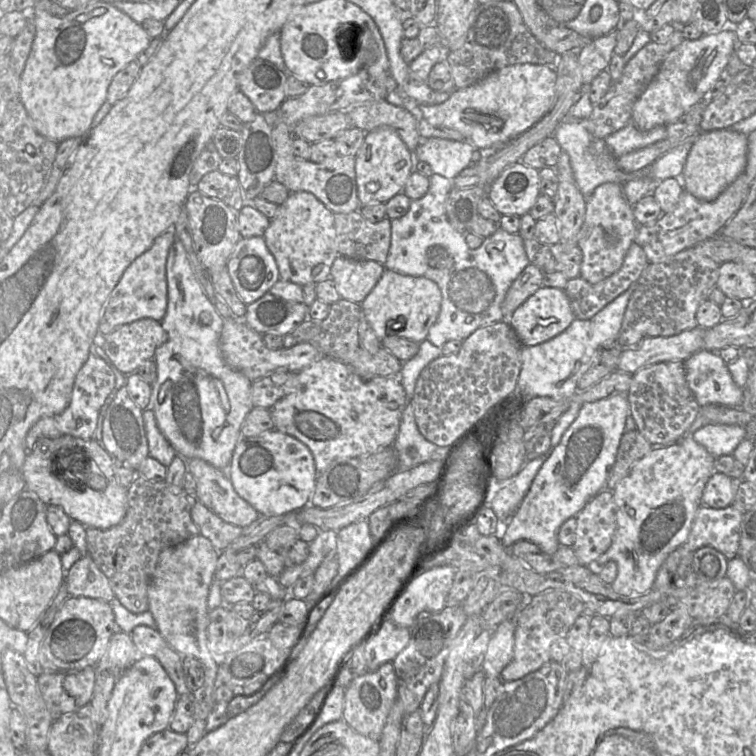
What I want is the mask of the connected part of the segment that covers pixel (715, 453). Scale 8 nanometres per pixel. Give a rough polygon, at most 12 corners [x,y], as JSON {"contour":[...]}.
{"contour":[[714,423],[692,434],[715,458],[732,454],[747,427]]}

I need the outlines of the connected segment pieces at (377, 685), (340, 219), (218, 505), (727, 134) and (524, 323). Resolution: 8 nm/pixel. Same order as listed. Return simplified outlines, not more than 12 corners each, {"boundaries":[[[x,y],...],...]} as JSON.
{"boundaries":[[[393,662],[345,689],[342,720],[379,740],[396,699]],[[334,214],[339,255],[384,265],[391,219]],[[187,459],[195,498],[244,529],[259,517],[237,494],[227,470]],[[698,133],[680,177],[716,199],[743,172],[747,135]],[[541,287],[509,324],[523,346],[561,334],[575,316],[564,290]]]}

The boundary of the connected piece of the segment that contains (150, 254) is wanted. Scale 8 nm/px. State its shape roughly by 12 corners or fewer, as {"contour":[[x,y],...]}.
{"contour":[[166,230],[126,268],[102,311],[99,334],[168,305]]}

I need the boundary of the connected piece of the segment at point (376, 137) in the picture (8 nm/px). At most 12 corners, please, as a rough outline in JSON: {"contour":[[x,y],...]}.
{"contour":[[393,128],[367,132],[355,155],[360,205],[403,192],[411,152]]}

